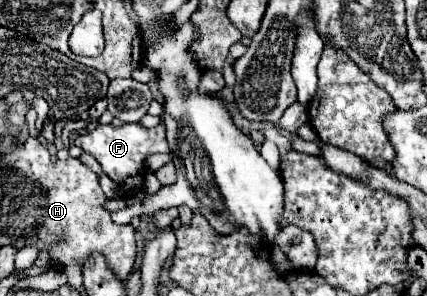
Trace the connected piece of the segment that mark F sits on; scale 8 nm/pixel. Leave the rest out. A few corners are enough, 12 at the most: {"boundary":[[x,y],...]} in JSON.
{"boundary":[[98,124],[74,144],[116,184],[140,184],[146,156],[170,152],[164,124]]}

